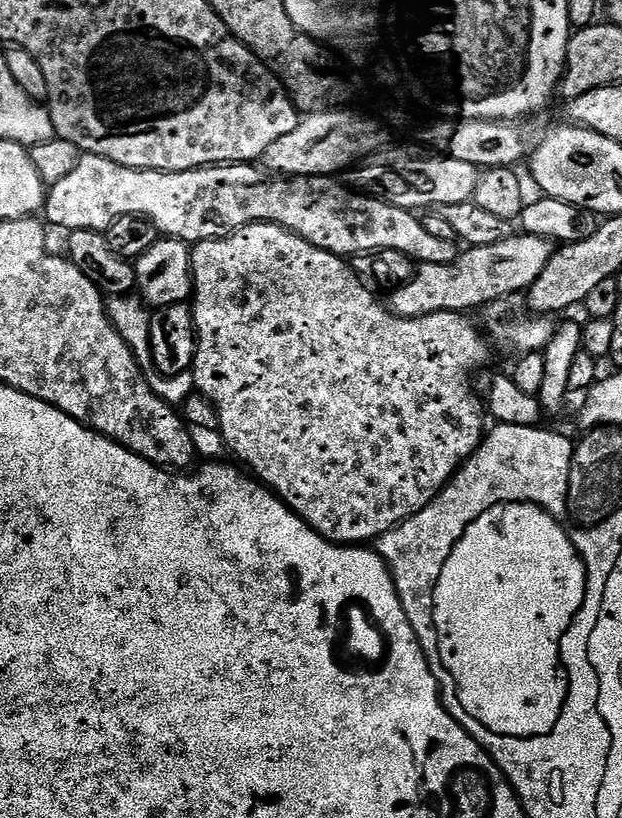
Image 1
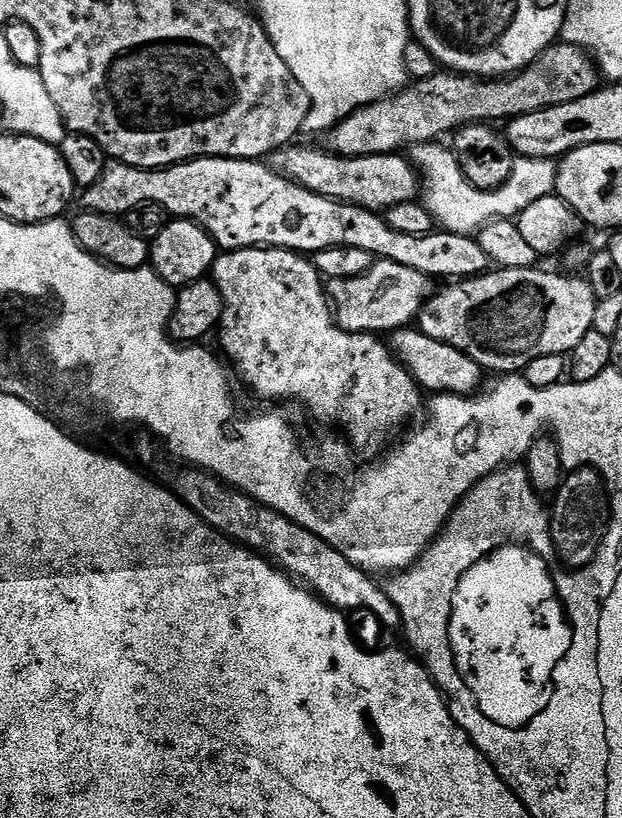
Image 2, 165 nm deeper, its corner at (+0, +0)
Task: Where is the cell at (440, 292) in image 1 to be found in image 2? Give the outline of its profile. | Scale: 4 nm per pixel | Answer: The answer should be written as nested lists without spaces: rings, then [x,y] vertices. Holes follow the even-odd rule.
[[[377,259],[372,269],[358,278],[345,280],[328,280],[326,291],[336,318],[336,323],[348,332],[371,332],[373,334],[391,334],[397,328],[409,327],[419,317],[422,306],[434,294],[433,277],[422,274],[418,270],[410,270],[410,266],[402,266],[393,260]]]

